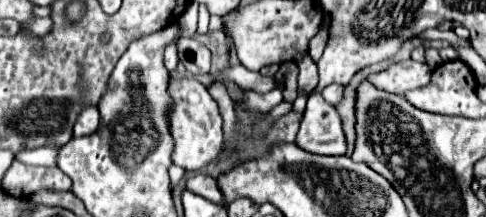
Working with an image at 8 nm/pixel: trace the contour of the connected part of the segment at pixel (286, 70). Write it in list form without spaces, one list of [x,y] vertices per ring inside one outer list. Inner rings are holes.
[[[284,63],[284,65],[280,65],[278,75],[275,74],[275,78],[276,77],[282,78],[286,86],[286,91],[283,91],[283,98],[288,99],[288,101],[296,99],[296,89],[298,89],[298,85],[296,85],[298,67],[296,67],[294,63]]]

